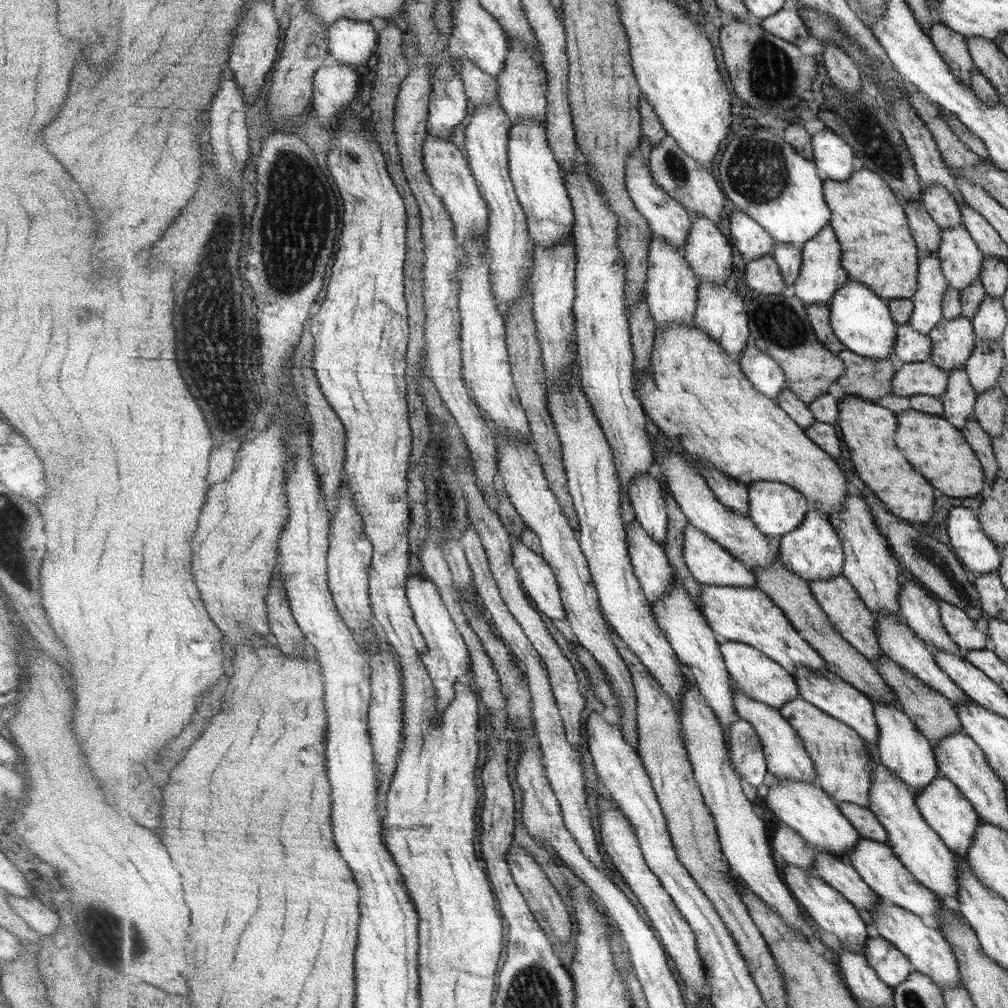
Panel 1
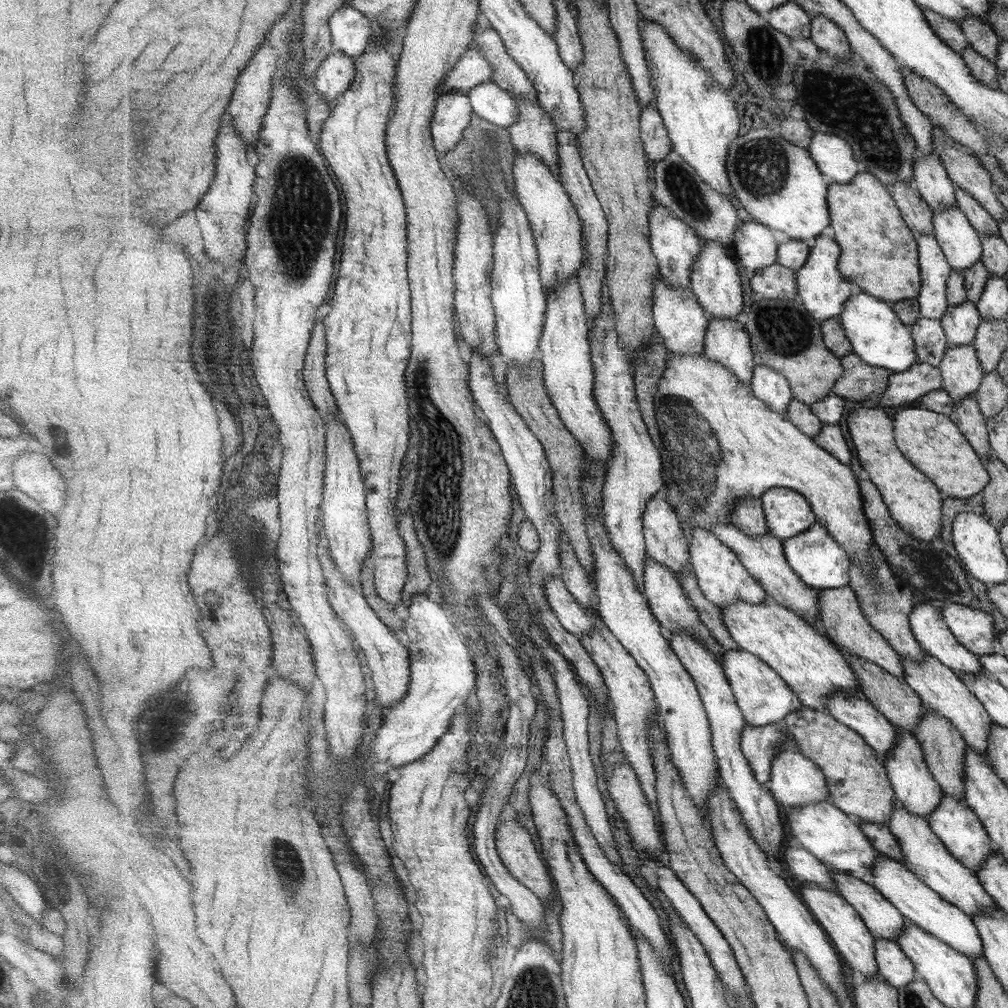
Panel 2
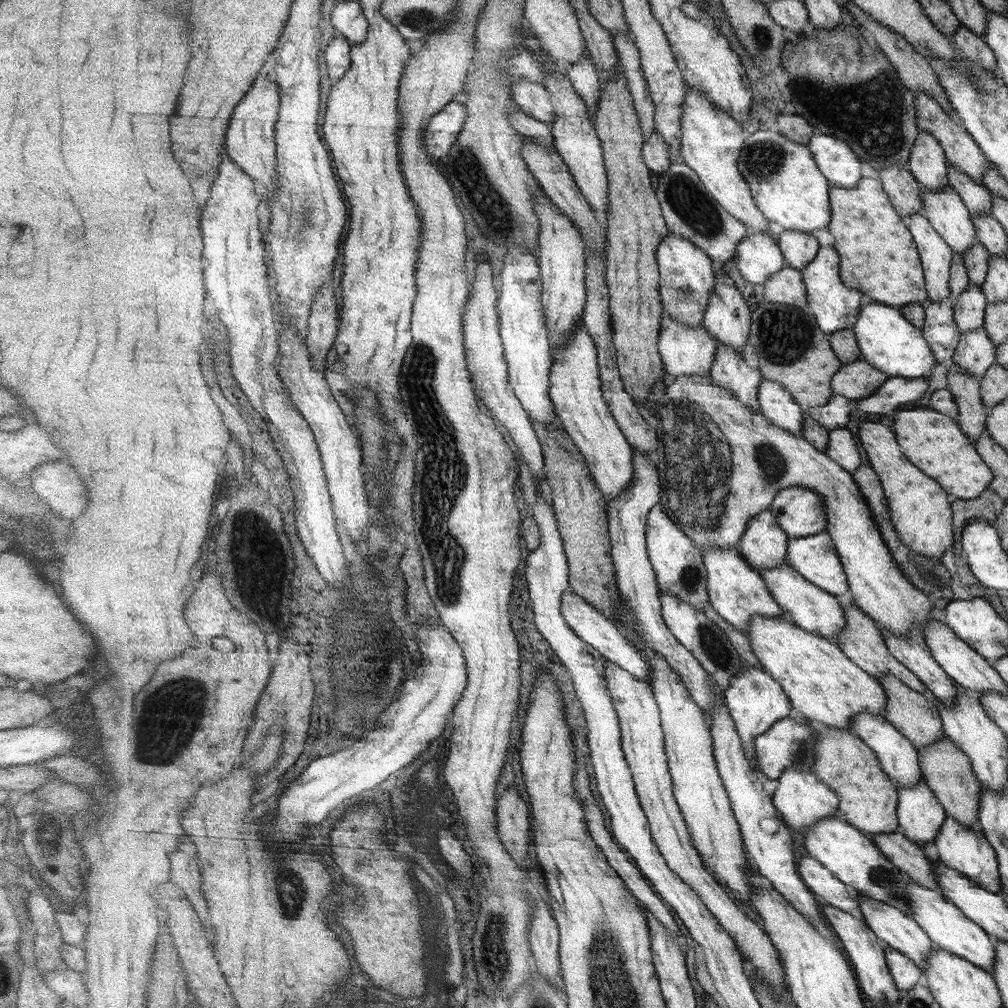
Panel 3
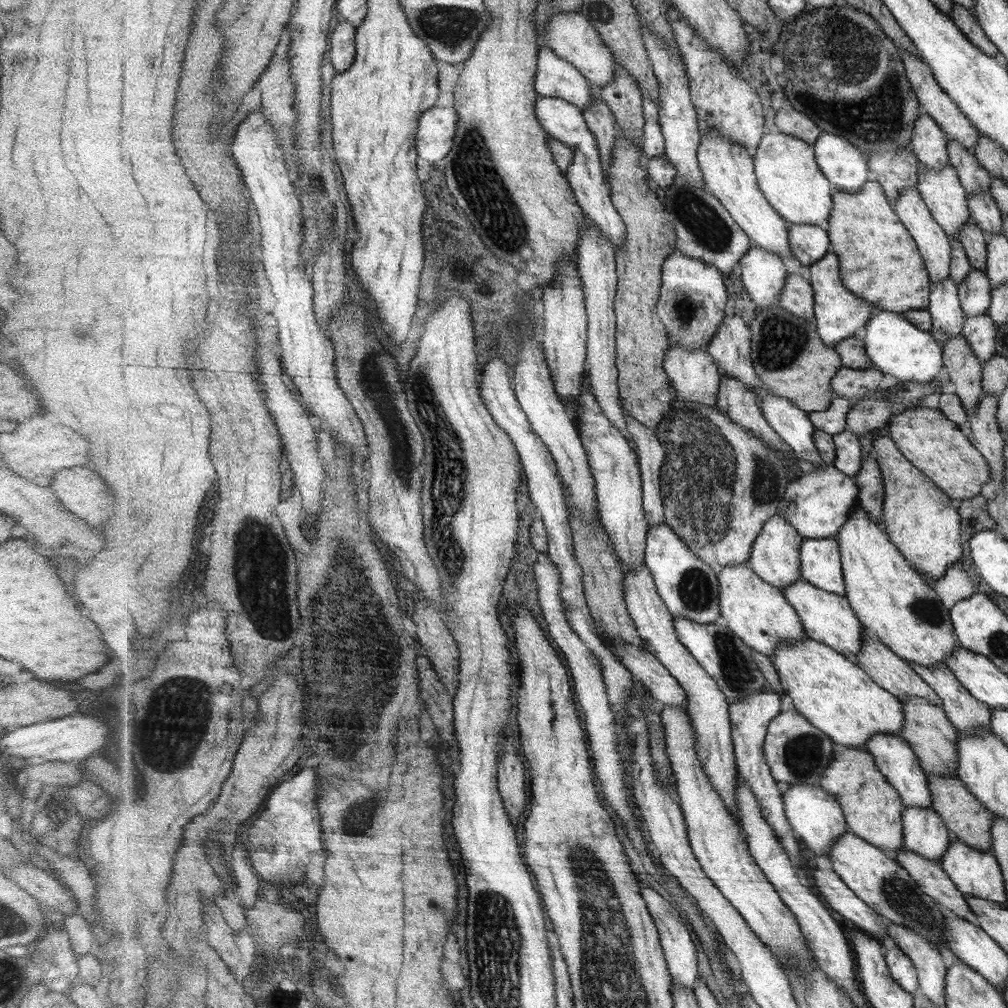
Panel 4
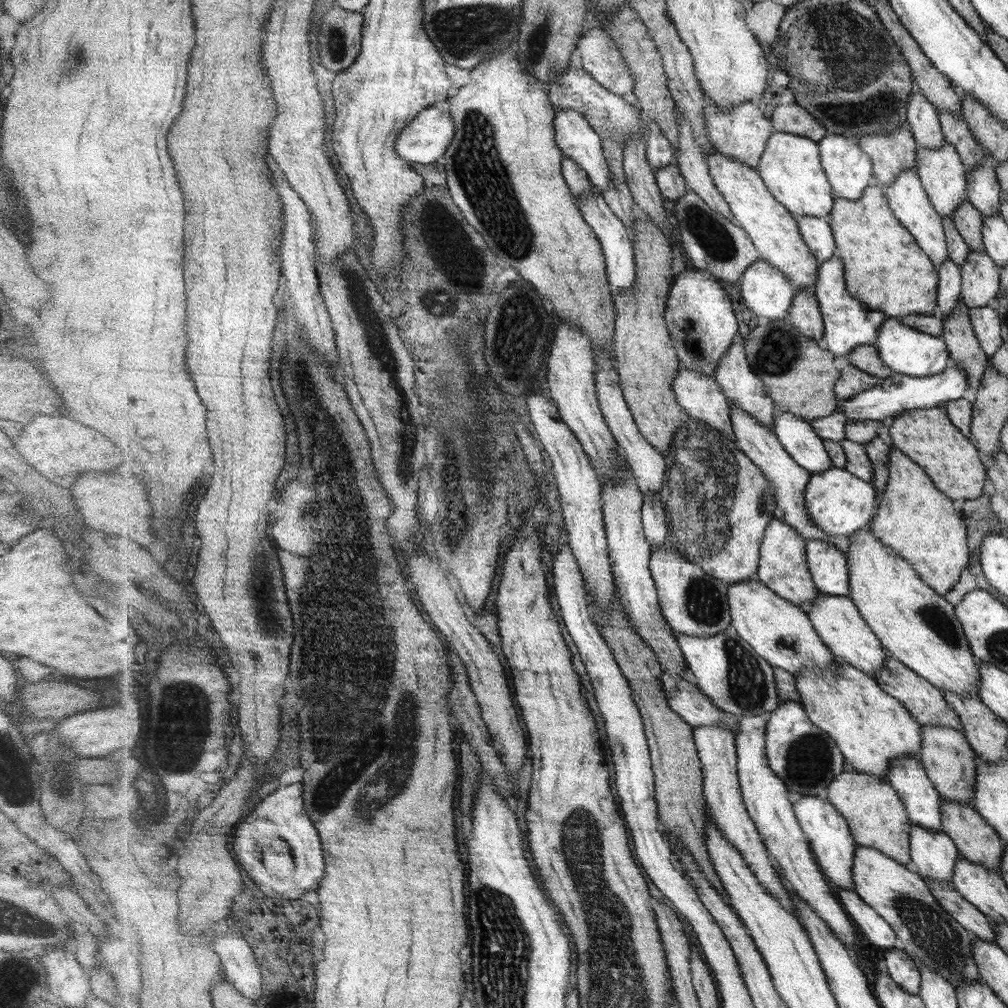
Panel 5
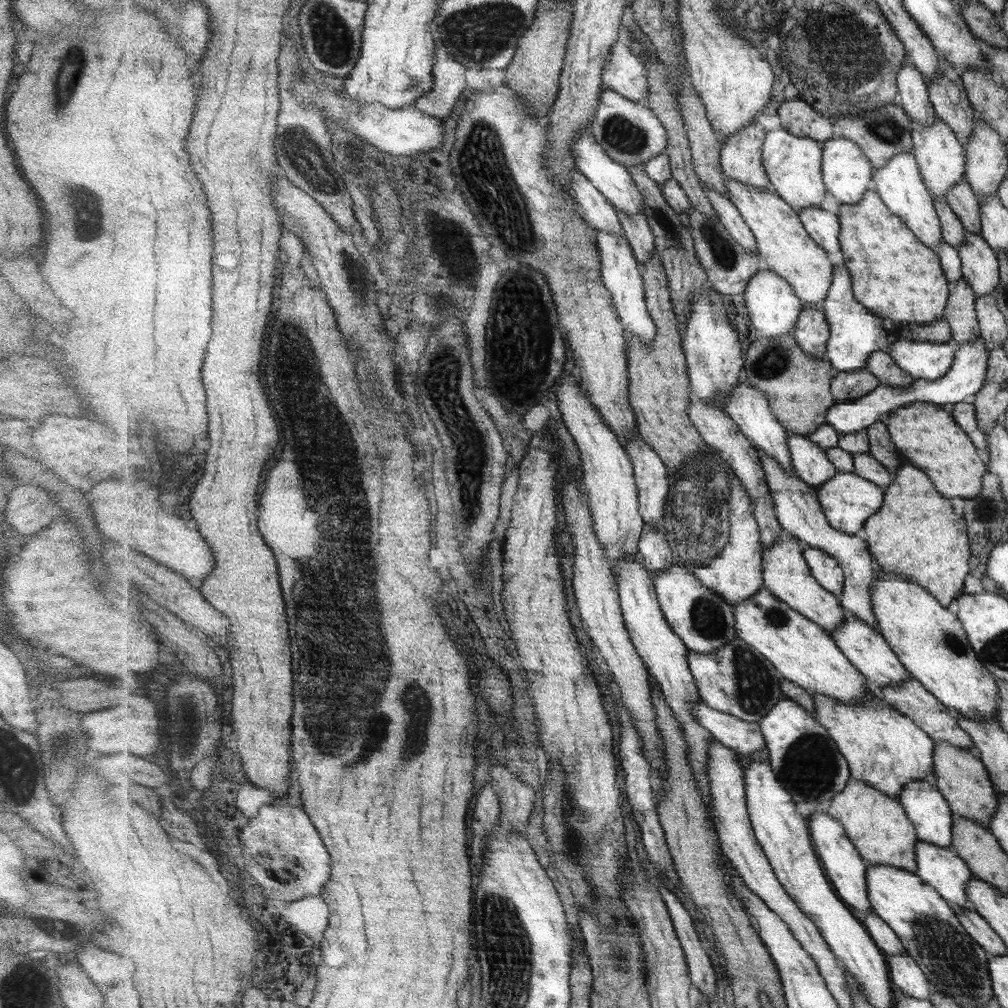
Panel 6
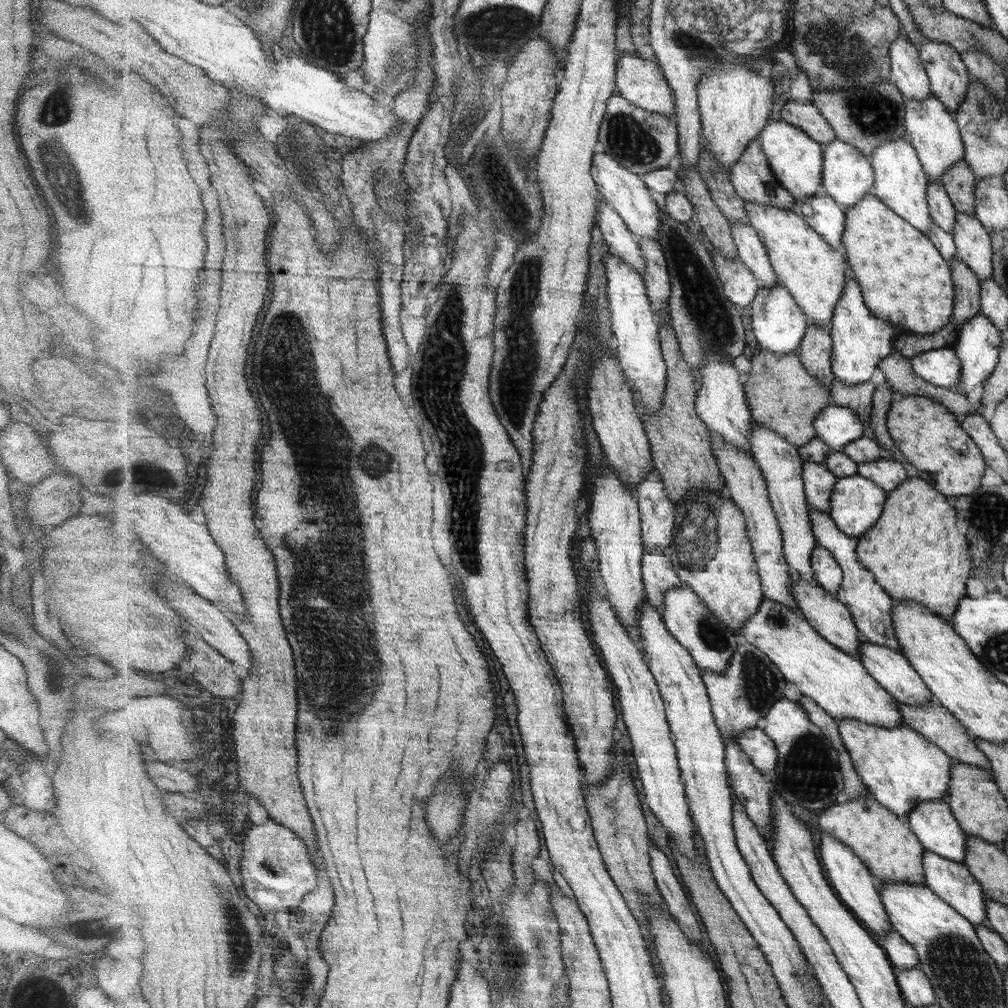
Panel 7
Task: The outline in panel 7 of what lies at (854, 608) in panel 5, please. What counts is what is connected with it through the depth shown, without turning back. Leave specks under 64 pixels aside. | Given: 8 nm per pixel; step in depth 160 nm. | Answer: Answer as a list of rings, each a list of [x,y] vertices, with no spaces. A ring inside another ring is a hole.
[[[863,639],[858,658],[899,703],[924,705],[935,699],[923,677],[901,651]]]

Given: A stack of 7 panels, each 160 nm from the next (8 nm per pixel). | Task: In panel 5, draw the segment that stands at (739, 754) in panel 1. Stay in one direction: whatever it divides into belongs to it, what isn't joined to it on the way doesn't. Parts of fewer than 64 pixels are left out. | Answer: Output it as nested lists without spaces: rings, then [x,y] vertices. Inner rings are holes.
[[[780,702],[778,709],[768,716],[766,739],[769,766],[786,781],[791,792],[828,798],[828,788],[843,772],[846,758],[835,740],[810,721],[802,703]]]

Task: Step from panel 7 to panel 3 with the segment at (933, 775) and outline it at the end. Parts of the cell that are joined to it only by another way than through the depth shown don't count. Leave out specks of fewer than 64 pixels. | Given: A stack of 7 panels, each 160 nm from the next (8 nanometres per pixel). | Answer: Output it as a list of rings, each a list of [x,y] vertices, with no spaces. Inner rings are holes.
[[[785,615],[781,618],[753,616],[747,635],[759,662],[783,685],[794,704],[796,714],[804,720],[811,719],[827,726],[852,730],[852,720],[859,712],[884,716],[888,698],[882,682],[855,664],[837,643],[827,637],[803,630]]]

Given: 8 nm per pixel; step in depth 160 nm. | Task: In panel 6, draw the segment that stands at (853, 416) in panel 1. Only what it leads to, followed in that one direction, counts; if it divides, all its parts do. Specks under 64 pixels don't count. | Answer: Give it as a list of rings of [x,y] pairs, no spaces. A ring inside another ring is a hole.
[[[905,464],[885,492],[883,507],[867,520],[864,528],[877,567],[909,577],[949,606],[965,593],[966,578],[971,572],[965,518],[953,512],[951,500],[939,493],[931,477],[913,464]]]

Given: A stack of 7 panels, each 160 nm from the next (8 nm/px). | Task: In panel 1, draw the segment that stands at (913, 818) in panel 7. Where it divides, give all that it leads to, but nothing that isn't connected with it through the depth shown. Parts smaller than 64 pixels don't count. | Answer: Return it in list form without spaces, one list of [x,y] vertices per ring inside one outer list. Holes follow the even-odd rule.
[[[799,665],[794,674],[799,685],[800,695],[823,712],[851,725],[867,742],[876,743],[879,740],[879,725],[875,716],[875,707],[870,696],[861,692],[855,685],[846,681],[837,673],[829,671],[814,671],[807,665]]]

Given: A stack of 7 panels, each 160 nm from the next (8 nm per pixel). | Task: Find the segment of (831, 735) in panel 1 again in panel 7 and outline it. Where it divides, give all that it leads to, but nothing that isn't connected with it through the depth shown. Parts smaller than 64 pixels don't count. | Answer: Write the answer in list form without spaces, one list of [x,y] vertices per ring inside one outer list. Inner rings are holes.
[[[873,793],[825,809],[819,817],[818,824],[822,832],[831,833],[851,845],[871,872],[883,882],[907,881],[914,885],[926,885],[924,869],[926,848],[910,827],[908,816],[899,816],[899,813],[881,804]]]

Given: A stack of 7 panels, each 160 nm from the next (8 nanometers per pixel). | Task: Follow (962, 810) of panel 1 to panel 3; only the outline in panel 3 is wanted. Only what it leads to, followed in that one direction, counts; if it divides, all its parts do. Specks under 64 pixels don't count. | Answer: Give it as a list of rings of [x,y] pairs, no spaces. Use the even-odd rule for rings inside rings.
[[[947,817],[939,834],[933,842],[934,851],[942,861],[951,868],[962,872],[966,877],[977,881],[983,888],[991,889],[991,892],[1000,894],[1002,875],[998,863],[998,853],[993,848],[986,834],[977,827],[968,827],[955,817]]]

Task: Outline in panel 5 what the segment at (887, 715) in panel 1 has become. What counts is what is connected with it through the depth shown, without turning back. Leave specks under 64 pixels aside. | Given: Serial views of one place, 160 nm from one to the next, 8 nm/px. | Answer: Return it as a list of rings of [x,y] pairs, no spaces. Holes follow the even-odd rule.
[[[913,824],[910,855],[923,878],[953,885],[954,868],[962,854],[956,842],[945,831]]]

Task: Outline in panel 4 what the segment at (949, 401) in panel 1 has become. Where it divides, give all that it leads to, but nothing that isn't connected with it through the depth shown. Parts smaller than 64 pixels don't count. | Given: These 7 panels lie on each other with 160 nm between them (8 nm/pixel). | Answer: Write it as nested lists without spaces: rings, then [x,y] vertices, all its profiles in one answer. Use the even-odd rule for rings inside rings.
[[[988,313],[981,316],[969,316],[964,324],[962,335],[969,341],[972,351],[983,362],[983,365],[998,354],[997,332],[999,332],[999,326]]]

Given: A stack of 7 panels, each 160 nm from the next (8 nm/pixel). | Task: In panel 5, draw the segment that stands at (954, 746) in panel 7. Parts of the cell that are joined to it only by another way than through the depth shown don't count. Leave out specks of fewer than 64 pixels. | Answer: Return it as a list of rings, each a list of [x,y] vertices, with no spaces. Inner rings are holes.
[[[887,655],[885,668],[881,669],[876,679],[891,696],[898,698],[922,725],[945,725],[963,731],[959,713],[951,706],[943,691],[893,655]]]

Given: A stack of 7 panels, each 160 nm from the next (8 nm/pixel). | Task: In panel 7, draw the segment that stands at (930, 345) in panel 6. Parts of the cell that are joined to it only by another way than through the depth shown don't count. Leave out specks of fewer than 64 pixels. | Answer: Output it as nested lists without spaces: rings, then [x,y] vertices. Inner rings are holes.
[[[952,347],[922,352],[910,361],[914,371],[927,382],[954,389],[962,383],[962,360]]]

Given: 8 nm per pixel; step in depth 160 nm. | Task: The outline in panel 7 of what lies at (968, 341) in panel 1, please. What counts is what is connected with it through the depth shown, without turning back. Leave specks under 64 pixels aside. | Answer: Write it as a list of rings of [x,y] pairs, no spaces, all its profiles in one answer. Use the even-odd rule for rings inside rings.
[[[958,213],[954,233],[957,254],[975,274],[985,281],[994,275],[994,248],[991,233],[975,214]]]

